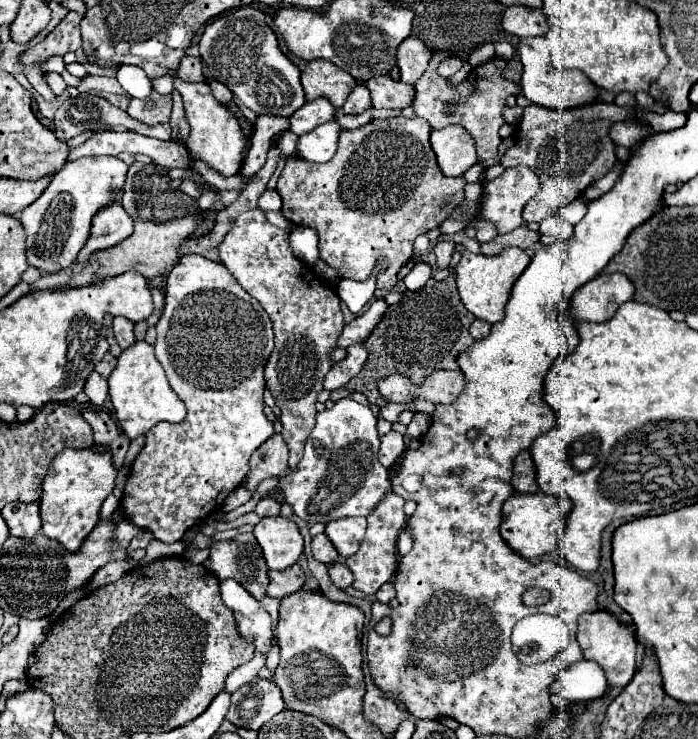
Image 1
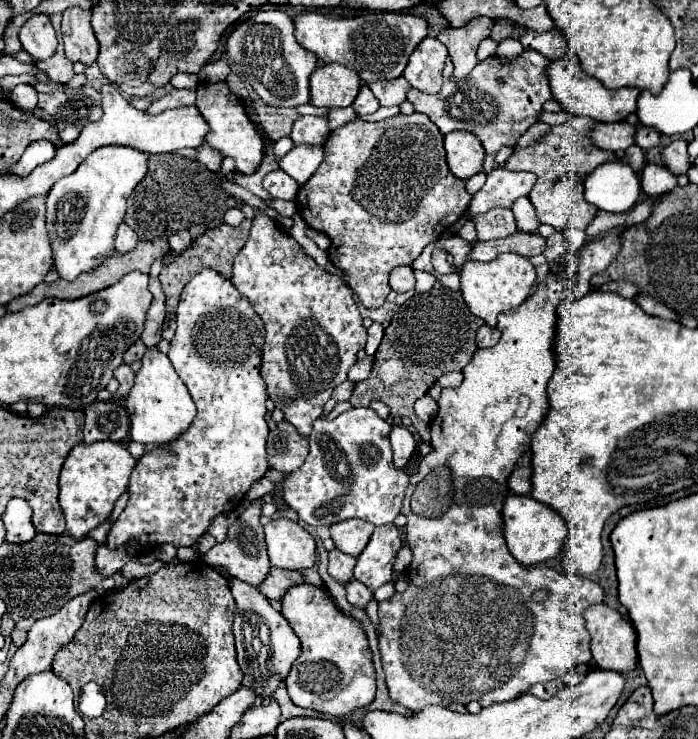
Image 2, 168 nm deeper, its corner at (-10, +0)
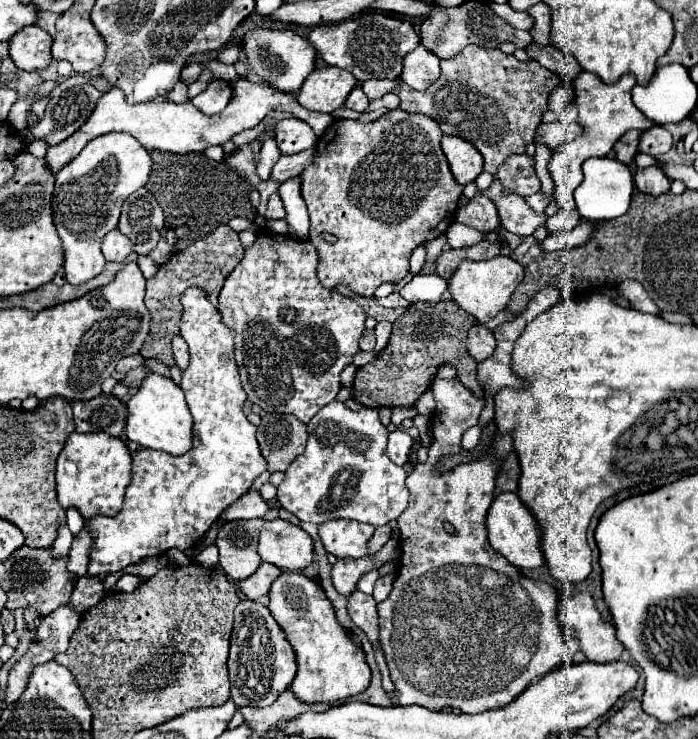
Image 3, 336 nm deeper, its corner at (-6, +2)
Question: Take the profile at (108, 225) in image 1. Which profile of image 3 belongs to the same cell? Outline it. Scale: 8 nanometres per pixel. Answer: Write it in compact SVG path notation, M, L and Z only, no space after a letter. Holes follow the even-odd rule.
M112 230L102 242L102 252L108 262L122 262L132 252L132 242L120 230Z

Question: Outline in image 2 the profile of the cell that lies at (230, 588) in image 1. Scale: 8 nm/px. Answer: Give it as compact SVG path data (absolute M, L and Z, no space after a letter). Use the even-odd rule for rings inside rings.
M232 578L232 594L236 600L236 618L234 618L234 638L238 664L242 668L242 686L252 688L254 696L272 698L280 682L286 680L294 660L300 656L300 640L294 630L288 626L284 616L270 606L270 602L258 592L258 588Z

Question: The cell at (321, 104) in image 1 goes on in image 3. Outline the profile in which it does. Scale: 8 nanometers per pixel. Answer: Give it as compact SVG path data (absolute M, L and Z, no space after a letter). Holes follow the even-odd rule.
M288 118L276 126L276 142L282 154L298 154L316 144L316 134L304 120Z

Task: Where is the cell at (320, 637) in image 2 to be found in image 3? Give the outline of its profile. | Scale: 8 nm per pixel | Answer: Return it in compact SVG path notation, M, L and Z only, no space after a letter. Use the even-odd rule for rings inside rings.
M282 572L274 580L268 596L268 608L282 630L286 630L286 638L296 652L298 672L290 684L290 690L300 702L332 704L336 700L356 696L370 686L372 674L362 646L350 638L344 626L340 626L332 602L316 580L306 578L302 572Z

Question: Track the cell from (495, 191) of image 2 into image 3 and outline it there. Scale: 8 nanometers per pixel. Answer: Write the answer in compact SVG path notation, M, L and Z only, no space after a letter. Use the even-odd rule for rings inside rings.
M494 180L480 194L494 202L494 206L498 208L502 224L504 226L512 226L512 234L530 236L546 220L544 214L532 214L532 210L528 210L528 206L526 206L524 198L518 196L516 192L508 192L506 194L504 186L500 184L500 180Z

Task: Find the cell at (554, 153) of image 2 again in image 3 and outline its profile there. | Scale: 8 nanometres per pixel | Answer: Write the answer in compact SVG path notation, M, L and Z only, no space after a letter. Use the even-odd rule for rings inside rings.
M512 154L498 166L498 180L506 190L520 194L522 198L532 196L540 190L540 180L534 170L534 158L526 154Z

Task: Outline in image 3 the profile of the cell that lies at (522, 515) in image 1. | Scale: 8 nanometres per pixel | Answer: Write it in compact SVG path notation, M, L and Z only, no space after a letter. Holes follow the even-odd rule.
M504 492L494 498L490 510L488 510L488 538L492 548L496 548L498 554L502 554L510 564L518 568L538 568L544 564L544 554L540 548L540 524L534 518L534 514L524 506L524 502L514 492Z

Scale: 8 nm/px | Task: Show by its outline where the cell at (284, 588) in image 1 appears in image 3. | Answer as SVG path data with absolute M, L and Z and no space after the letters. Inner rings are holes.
M262 562L260 568L246 580L240 582L240 590L242 594L248 598L248 600L258 600L260 596L266 596L272 582L282 574L280 568L268 564L268 562Z

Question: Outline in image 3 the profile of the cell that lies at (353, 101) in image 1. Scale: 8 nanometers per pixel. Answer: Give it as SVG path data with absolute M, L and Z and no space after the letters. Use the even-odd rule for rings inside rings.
M356 86L356 88L350 92L348 100L346 100L346 106L352 108L352 110L358 110L358 112L364 112L364 110L368 108L368 104L370 104L370 100L366 98L366 94L364 94L364 90L362 90L360 86Z

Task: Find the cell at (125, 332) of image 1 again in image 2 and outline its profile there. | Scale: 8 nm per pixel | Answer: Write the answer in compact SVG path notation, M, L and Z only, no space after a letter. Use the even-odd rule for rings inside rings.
M138 340L134 346L130 346L130 348L126 350L126 354L124 354L124 364L132 364L132 362L140 360L140 358L144 356L144 352L146 352L146 346L144 346L142 340Z

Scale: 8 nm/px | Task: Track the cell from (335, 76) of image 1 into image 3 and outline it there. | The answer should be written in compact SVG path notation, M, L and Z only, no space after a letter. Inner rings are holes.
M336 66L316 68L304 80L298 94L298 102L308 110L330 114L346 102L354 86L356 78L348 70L340 70Z

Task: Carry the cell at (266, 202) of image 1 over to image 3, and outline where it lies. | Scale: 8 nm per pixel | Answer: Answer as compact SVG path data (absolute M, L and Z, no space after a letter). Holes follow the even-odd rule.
M312 148L312 150L304 150L304 152L300 152L300 154L282 156L282 158L274 164L274 168L272 168L272 172L270 172L270 180L284 182L284 180L288 180L288 178L292 178L292 176L298 176L298 174L312 162L314 152L316 152L316 150Z

